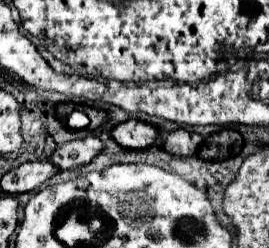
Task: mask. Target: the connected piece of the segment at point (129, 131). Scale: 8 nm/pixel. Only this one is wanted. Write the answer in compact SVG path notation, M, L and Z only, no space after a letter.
M130 119L112 129L112 137L126 149L150 147L158 139L158 135L160 135L158 127L138 121L138 119Z

